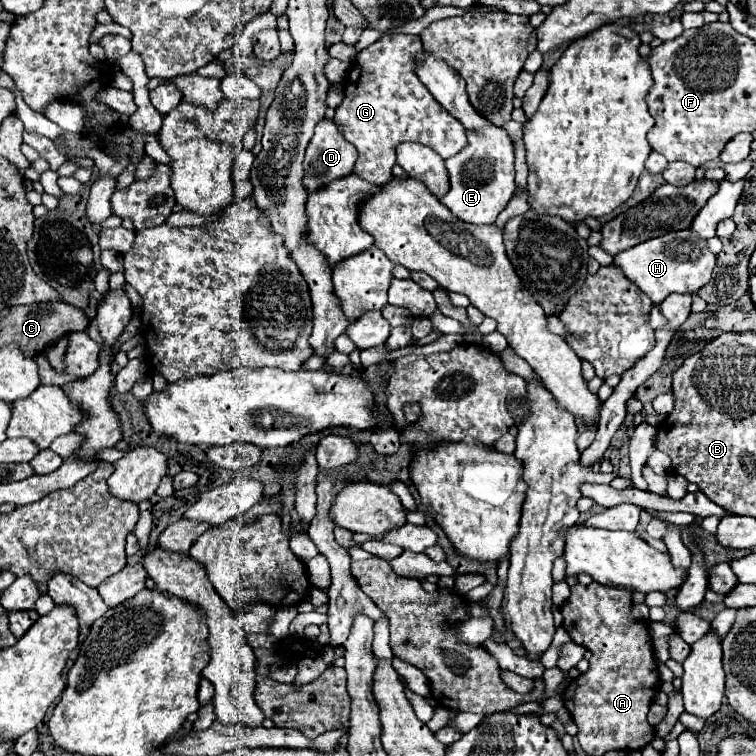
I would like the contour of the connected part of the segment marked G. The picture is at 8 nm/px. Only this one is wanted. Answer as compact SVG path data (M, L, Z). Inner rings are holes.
M401 32L383 34L375 44L359 52L355 64L347 72L347 80L343 84L345 96L335 110L333 122L341 136L359 152L353 172L375 186L393 176L391 168L395 164L395 146L405 140L423 142L431 150L437 150L443 158L449 158L467 146L467 130L463 124L435 102L429 88L415 72L423 54L425 48L419 36Z

